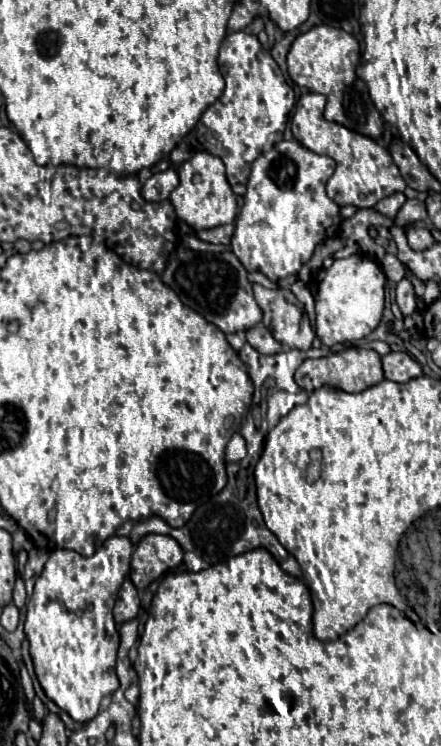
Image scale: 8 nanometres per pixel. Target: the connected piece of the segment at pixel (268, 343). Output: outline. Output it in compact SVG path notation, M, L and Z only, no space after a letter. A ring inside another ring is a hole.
M263 324L253 326L251 330L247 330L245 336L247 336L247 342L249 342L253 348L257 348L259 352L263 352L263 354L277 354L277 352L281 350L279 342L271 336L271 332L269 332Z

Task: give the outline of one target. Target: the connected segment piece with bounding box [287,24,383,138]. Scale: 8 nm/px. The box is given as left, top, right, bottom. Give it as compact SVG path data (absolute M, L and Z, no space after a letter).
M327 24L313 26L309 32L299 34L287 54L287 70L291 80L297 86L305 86L311 92L321 92L327 98L325 118L345 128L365 134L369 138L377 138L383 134L383 120L369 98L367 86L361 78L357 78L359 64L359 42L341 28L331 28Z

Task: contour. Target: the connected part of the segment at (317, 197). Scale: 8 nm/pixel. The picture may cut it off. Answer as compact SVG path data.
M281 140L269 152L255 160L247 182L245 204L235 222L235 234L231 238L233 254L241 260L247 272L263 272L271 282L297 274L301 266L313 256L315 246L331 238L331 234L335 234L343 220L339 214L339 206L333 200L329 200L325 192L325 184L331 178L333 170L335 160L303 148L303 144L299 144L297 140Z

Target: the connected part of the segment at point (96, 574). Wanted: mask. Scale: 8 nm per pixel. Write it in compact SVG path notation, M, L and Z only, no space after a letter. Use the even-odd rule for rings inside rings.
M111 536L103 548L93 556L81 556L73 550L55 550L41 576L35 580L35 592L27 604L27 620L24 631L29 640L29 652L35 664L37 678L45 694L77 722L89 722L97 712L99 704L107 694L113 694L119 688L115 674L115 658L119 648L118 627L113 620L113 607L117 592L129 574L129 562L133 554L133 544L127 536Z

